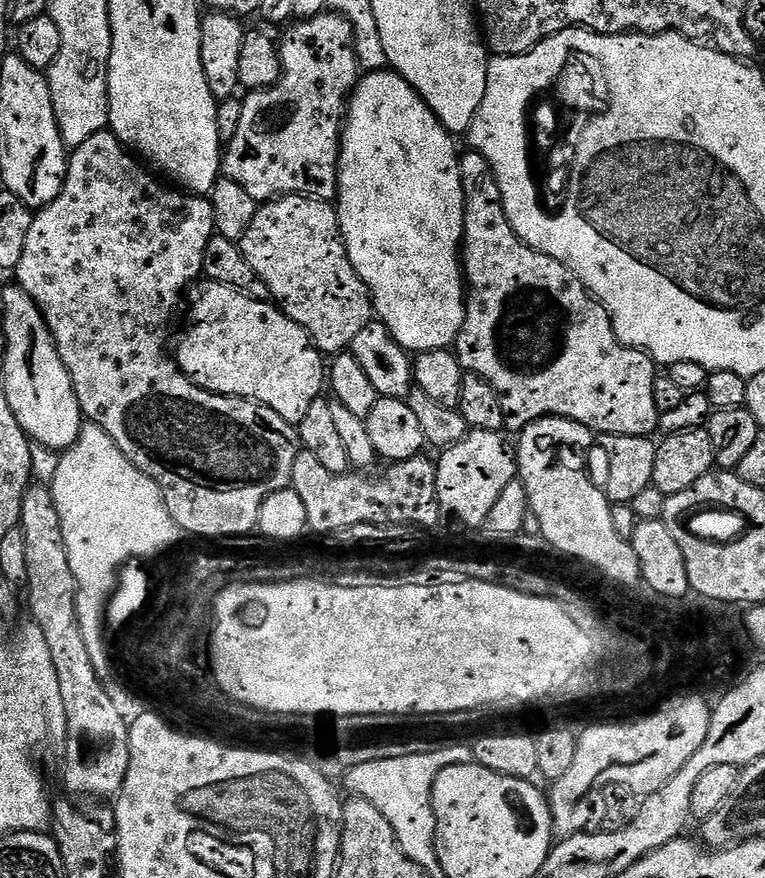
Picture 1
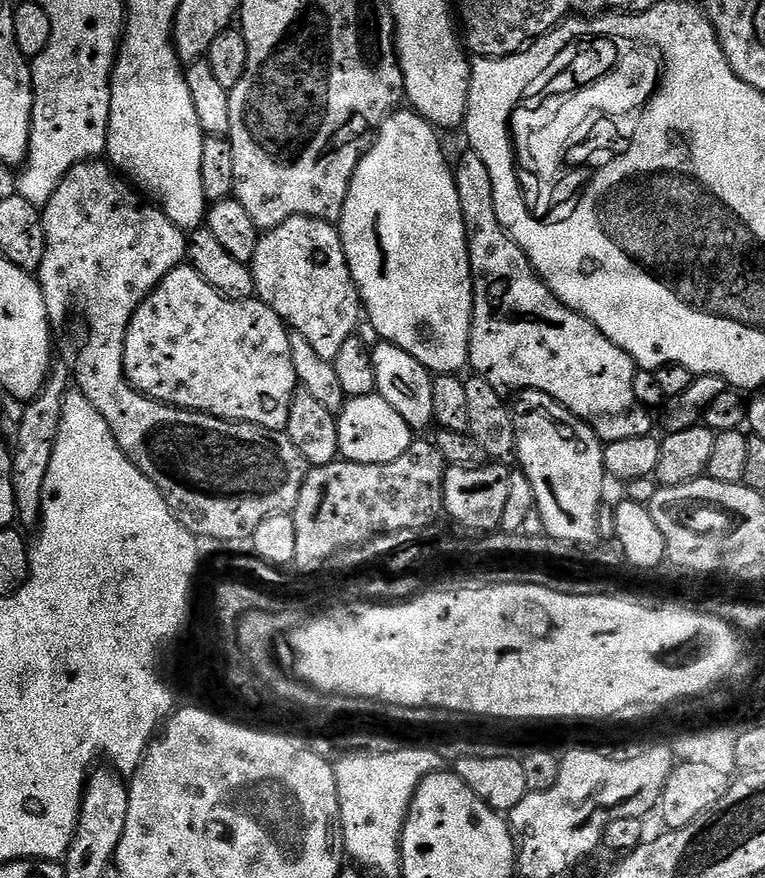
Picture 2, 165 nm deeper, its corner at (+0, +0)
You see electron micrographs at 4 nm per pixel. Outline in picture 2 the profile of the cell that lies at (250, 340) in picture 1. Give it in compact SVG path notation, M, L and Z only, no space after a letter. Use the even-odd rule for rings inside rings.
M187 262L179 264L174 270L170 270L170 274L166 274L166 278L162 278L160 285L154 289L152 295L140 305L140 309L134 314L128 332L124 335L124 373L128 381L143 396L148 396L151 400L157 400L175 408L185 408L191 412L205 412L223 420L237 420L247 424L257 424L275 432L283 432L287 429L292 397L298 391L294 358L290 354L290 329L285 324L284 319L269 304L265 304L259 298L250 300L228 299L214 286L210 286L210 282L206 282L206 278L202 278L202 274L198 274L198 270L194 270L192 265Z

